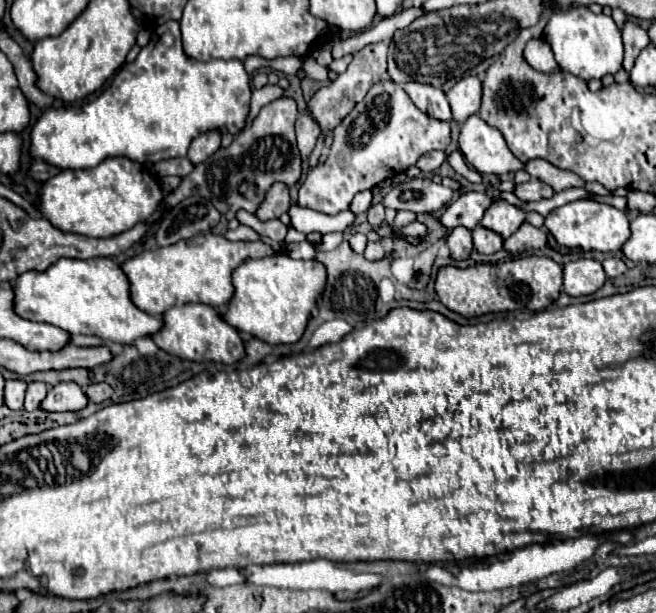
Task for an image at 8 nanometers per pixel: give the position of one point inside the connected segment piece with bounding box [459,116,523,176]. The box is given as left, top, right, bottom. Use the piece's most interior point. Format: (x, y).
(482, 145)

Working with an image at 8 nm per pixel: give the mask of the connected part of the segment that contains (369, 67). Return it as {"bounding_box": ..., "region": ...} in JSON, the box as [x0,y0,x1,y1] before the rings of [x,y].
{"bounding_box":[307,42,390,136],"region":[[[377,42],[377,44],[365,46],[361,52],[357,52],[353,56],[353,62],[347,66],[347,70],[343,74],[337,76],[335,82],[331,82],[329,86],[319,88],[313,94],[313,98],[307,102],[307,108],[309,108],[311,116],[313,116],[313,120],[317,122],[321,134],[327,136],[327,132],[333,132],[333,128],[343,122],[343,118],[355,108],[355,104],[365,98],[365,94],[369,92],[369,88],[373,84],[390,80],[387,73],[387,55],[388,44],[385,44],[385,42]]]}

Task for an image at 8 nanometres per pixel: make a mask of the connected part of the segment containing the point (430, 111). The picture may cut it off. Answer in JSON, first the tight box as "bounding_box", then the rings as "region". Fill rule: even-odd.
{"bounding_box":[403,82,451,122],"region":[[[407,82],[407,84],[403,84],[403,88],[421,112],[425,112],[427,116],[431,116],[435,120],[451,122],[449,102],[441,88],[433,88],[433,86],[419,84],[419,82]]]}

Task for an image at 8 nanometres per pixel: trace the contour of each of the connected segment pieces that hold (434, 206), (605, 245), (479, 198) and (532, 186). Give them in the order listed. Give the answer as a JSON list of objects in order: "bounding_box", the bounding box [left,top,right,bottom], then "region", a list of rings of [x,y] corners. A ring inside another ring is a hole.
[{"bounding_box":[383,178,453,214],"region":[[[411,178],[401,186],[389,188],[383,206],[393,210],[411,210],[415,214],[433,214],[451,202],[453,190],[435,184],[429,178]]]},{"bounding_box":[545,200,631,252],"region":[[[575,200],[557,208],[545,218],[545,226],[559,244],[569,248],[597,250],[597,252],[619,252],[631,236],[629,218],[623,210],[617,210],[609,204],[591,202],[591,200]]]},{"bounding_box":[439,192,491,230],"region":[[[467,192],[445,208],[445,212],[439,216],[439,222],[445,228],[467,226],[469,230],[473,230],[479,224],[479,218],[483,218],[489,204],[491,204],[491,198],[487,194]]]},{"bounding_box":[515,180,555,202],"region":[[[529,180],[525,184],[517,184],[515,194],[525,202],[537,202],[543,198],[551,198],[555,194],[555,190],[543,182],[539,182],[539,180]]]}]

